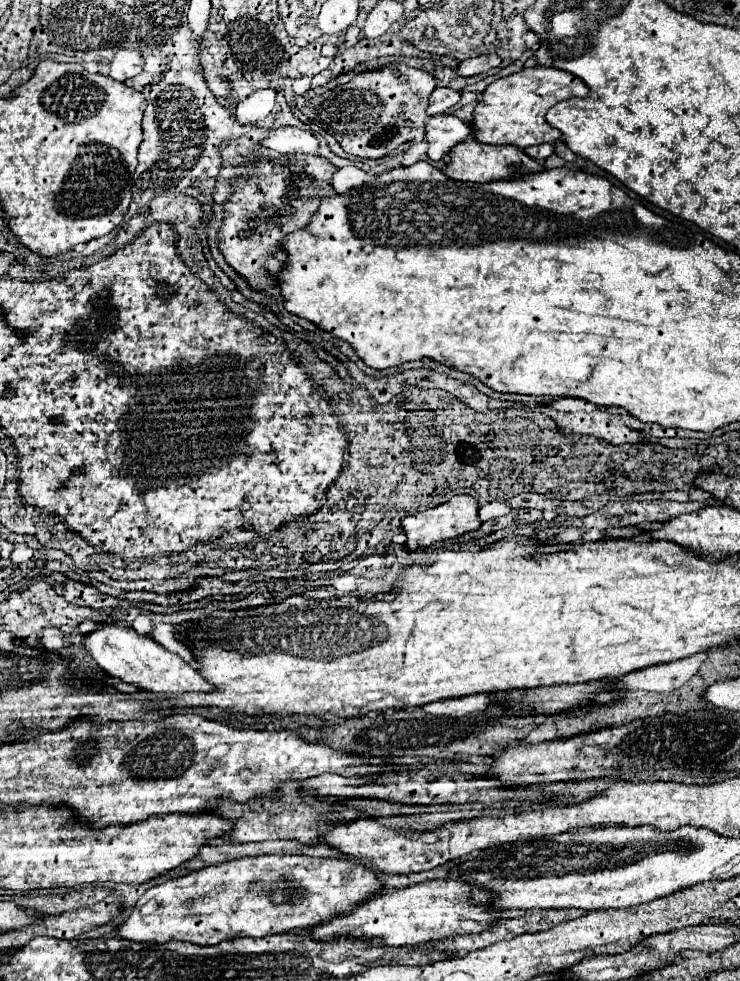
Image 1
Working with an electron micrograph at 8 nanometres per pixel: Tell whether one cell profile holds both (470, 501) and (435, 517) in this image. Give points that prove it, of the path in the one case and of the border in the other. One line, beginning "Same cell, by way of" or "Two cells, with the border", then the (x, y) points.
Same cell, by way of (435, 515)

